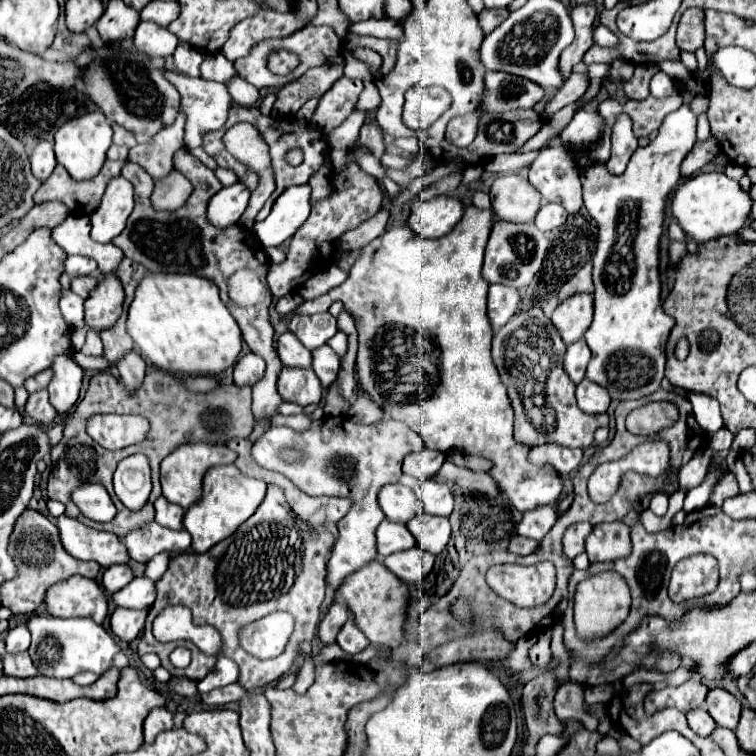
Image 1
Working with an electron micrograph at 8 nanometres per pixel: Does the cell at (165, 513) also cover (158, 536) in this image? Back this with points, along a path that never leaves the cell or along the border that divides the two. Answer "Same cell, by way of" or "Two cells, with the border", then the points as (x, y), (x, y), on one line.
Two cells, with the border (155, 520), (159, 525), (162, 525), (163, 527), (168, 527), (169, 529), (181, 530), (183, 528)

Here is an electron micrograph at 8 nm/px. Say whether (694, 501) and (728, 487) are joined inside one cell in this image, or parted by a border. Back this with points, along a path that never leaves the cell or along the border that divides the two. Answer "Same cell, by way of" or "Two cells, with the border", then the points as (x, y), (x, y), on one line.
Two cells, with the border (709, 504), (709, 497), (713, 492), (713, 487), (715, 487), (715, 485), (717, 484), (717, 481), (720, 479), (722, 473)

